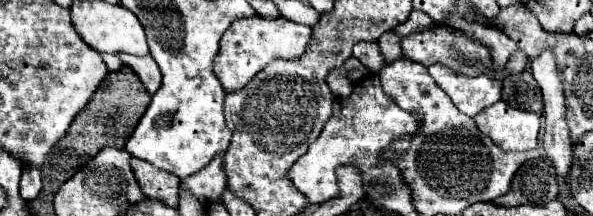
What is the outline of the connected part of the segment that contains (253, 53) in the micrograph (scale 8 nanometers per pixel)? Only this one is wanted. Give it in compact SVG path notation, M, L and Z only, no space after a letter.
M252 16L252 18L232 22L232 26L224 32L220 40L220 52L214 62L214 74L222 82L226 92L242 90L260 70L264 70L264 66L268 66L268 62L274 62L276 58L280 60L302 58L302 54L308 48L310 34L312 30L308 26L300 26L284 18L268 20L268 18Z

